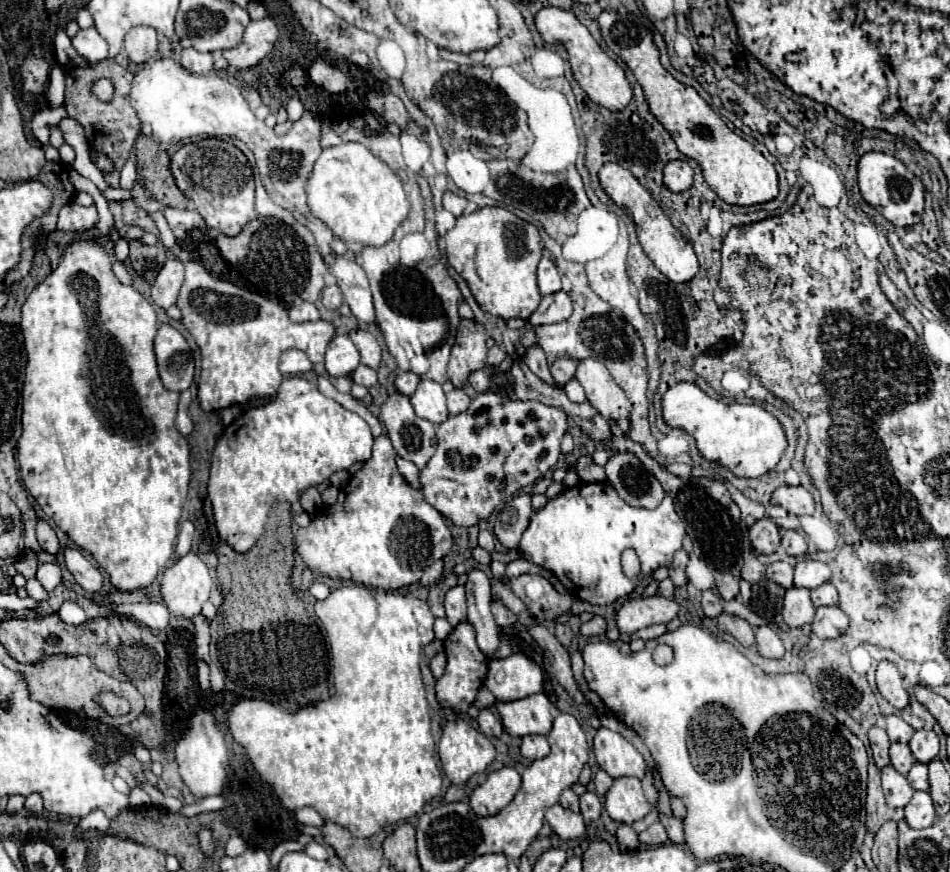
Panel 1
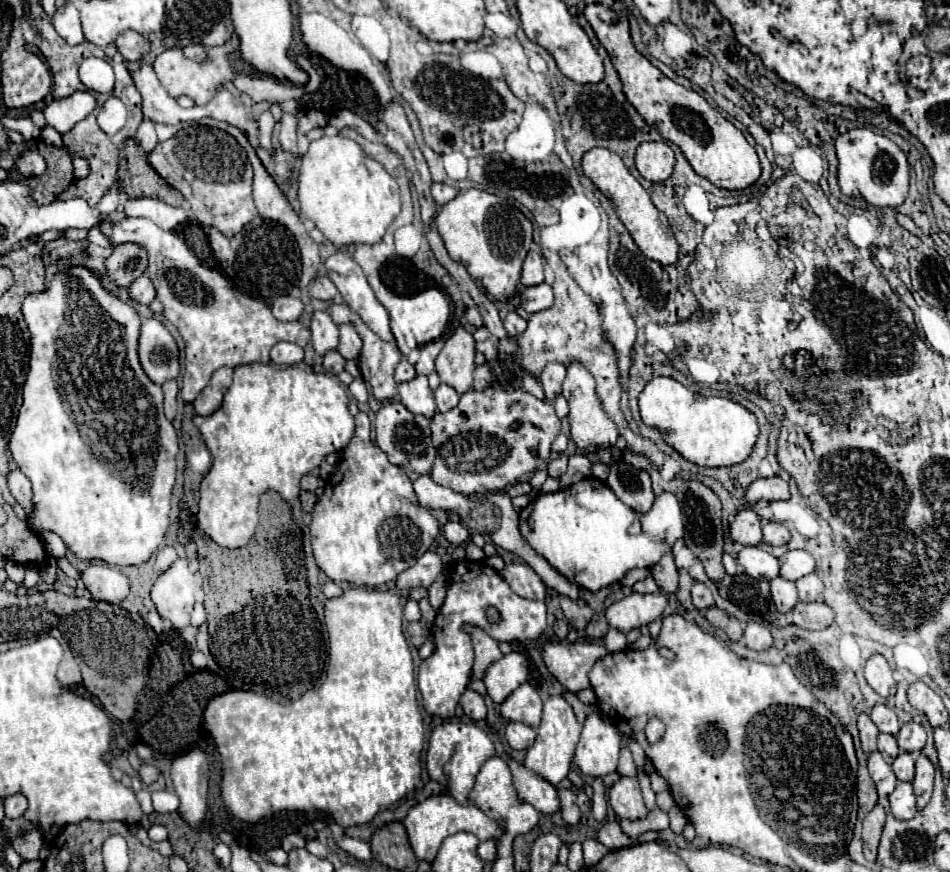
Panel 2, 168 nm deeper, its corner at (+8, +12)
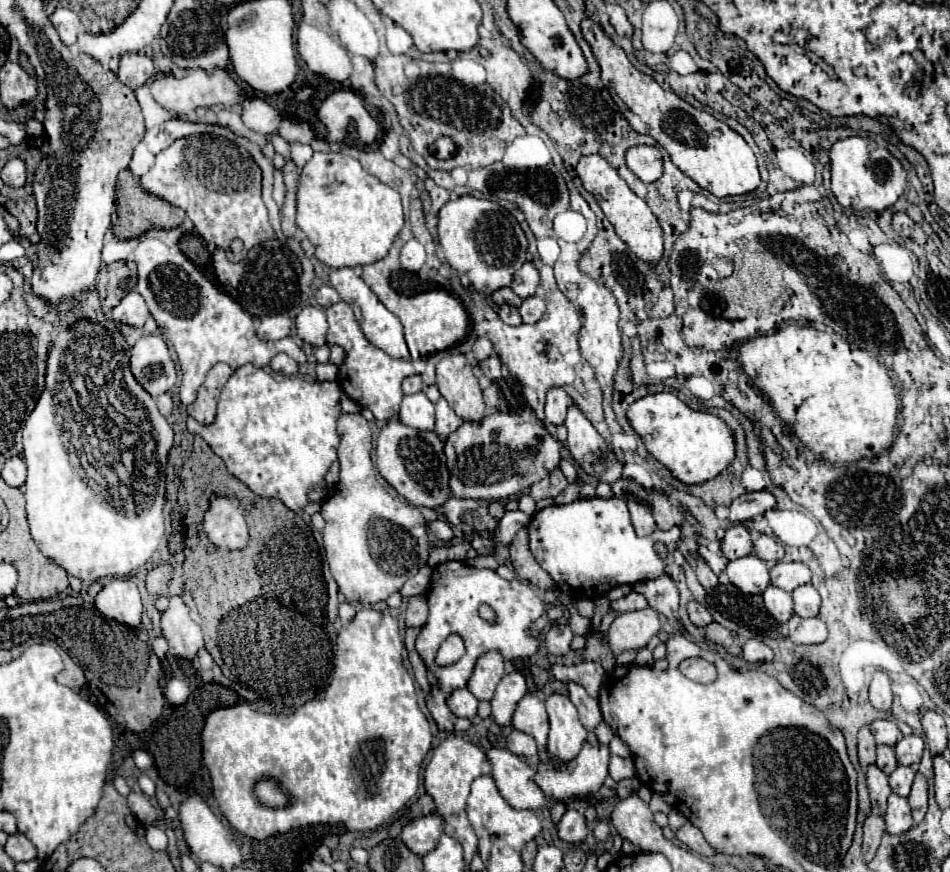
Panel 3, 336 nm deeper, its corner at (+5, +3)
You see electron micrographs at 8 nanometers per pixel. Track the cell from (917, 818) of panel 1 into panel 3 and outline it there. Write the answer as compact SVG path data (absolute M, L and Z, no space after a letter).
M890 794L888 798L888 808L886 808L886 832L888 834L904 834L914 826L914 820L910 816L910 806L908 800L896 794Z

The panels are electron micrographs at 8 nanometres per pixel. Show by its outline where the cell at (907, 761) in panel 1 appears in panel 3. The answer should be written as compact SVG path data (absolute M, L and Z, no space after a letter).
M878 746L878 760L876 760L876 766L884 772L884 774L892 774L898 766L896 762L896 756L894 756L894 750L888 748L888 746Z

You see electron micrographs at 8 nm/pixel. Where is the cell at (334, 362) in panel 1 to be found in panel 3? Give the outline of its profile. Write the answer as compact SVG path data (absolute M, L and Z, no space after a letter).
M306 306L296 316L296 336L312 346L326 344L326 330L328 330L326 314L318 306Z

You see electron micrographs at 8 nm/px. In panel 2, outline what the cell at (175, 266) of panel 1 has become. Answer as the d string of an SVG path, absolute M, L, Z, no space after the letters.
M147 273L131 283L129 293L131 293L131 297L135 301L139 301L143 305L149 305L155 299L155 295L157 295L157 291L155 291L155 287L153 287L153 283L151 283L151 279L149 279Z

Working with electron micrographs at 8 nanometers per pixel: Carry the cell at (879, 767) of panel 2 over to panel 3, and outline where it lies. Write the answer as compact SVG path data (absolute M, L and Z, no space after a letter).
M870 766L866 770L866 784L870 792L870 804L872 804L872 814L884 816L886 812L886 798L890 796L890 786L888 786L888 776L878 770L878 766Z

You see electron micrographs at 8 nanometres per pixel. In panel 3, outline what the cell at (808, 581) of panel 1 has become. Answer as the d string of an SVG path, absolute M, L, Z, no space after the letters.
M776 562L770 568L770 584L792 592L794 588L810 582L810 568L802 562Z

